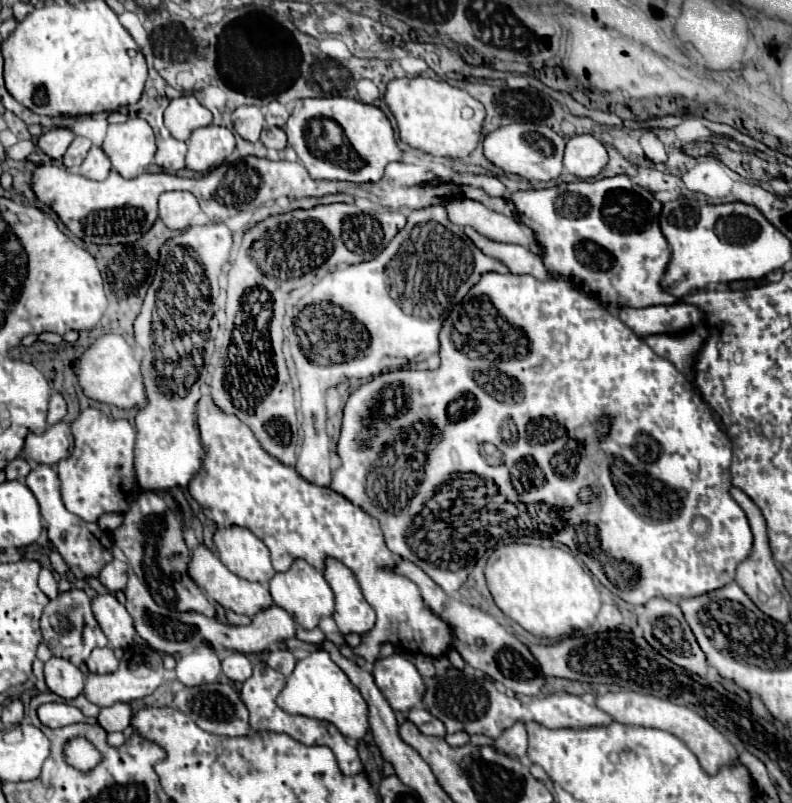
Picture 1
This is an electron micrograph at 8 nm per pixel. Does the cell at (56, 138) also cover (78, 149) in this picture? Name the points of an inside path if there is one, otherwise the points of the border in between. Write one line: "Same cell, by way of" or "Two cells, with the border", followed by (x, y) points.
Two cells, with the border (60, 162), (62, 158), (65, 156), (65, 153), (67, 152), (69, 145), (75, 140), (76, 136)

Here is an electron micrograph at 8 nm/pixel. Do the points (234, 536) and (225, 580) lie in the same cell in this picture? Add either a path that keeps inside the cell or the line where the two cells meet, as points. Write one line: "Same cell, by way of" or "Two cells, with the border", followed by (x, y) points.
Two cells, with the border (216, 552), (219, 554), (223, 565), (229, 571), (235, 573), (235, 575), (247, 579), (247, 581), (254, 581), (268, 586)

